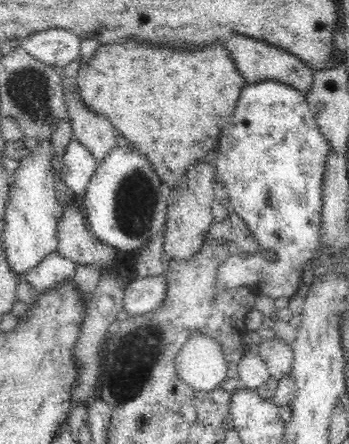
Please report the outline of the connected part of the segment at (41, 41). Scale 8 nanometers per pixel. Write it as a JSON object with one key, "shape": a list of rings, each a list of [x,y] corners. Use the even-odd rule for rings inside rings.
{"shape":[[[47,29],[19,40],[19,47],[32,57],[59,70],[79,56],[80,42],[71,30]]]}

